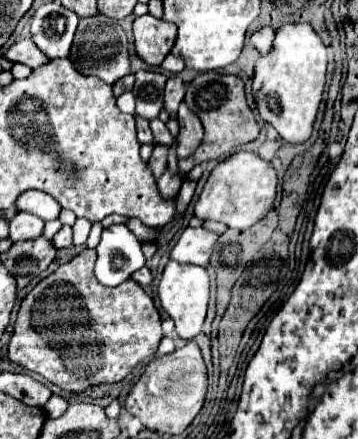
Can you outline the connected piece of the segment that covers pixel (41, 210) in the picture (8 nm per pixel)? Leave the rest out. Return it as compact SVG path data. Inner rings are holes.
M26 191L20 195L20 201L16 203L16 207L20 211L28 211L38 215L44 221L50 219L58 219L60 215L60 205L56 199L52 199L48 193L40 193L40 191Z

